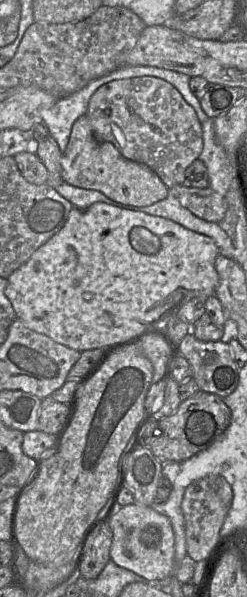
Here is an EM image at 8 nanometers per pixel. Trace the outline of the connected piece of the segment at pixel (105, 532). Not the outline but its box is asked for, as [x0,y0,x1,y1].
[80,523,113,580]

